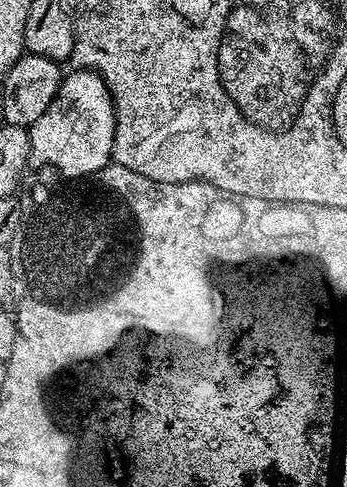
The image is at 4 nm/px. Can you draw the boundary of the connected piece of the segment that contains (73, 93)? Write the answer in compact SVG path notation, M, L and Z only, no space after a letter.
M74 69L63 78L60 89L56 93L56 97L52 101L52 105L48 105L48 109L44 109L44 113L40 113L40 117L36 117L36 121L28 128L30 132L30 157L36 164L42 167L55 167L62 175L70 175L71 180L81 179L83 175L94 175L101 168L111 162L114 150L112 149L112 141L114 140L114 102L110 99L110 90L106 88L106 83L96 71L83 71Z

